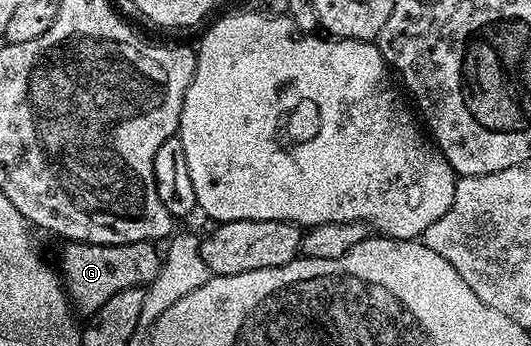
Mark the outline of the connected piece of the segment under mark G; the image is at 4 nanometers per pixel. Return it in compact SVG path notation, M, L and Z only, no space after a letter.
M67 242L64 247L64 250L59 254L57 269L62 277L72 307L80 315L83 313L83 316L95 314L97 308L101 308L101 304L105 304L105 300L109 300L109 296L117 296L117 292L121 292L125 288L146 287L157 276L161 261L160 247L153 242L134 242L133 244L117 244L116 246L89 244L88 242Z

